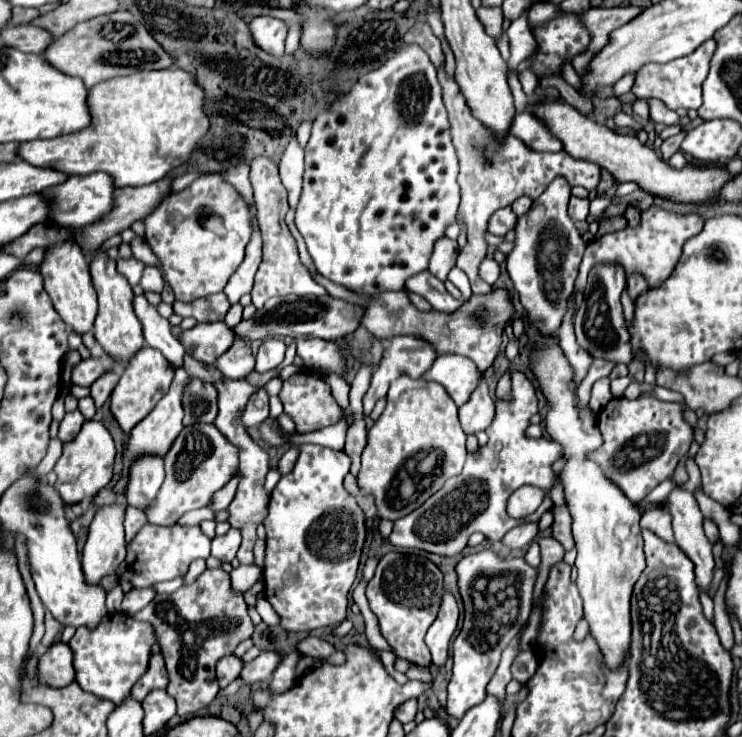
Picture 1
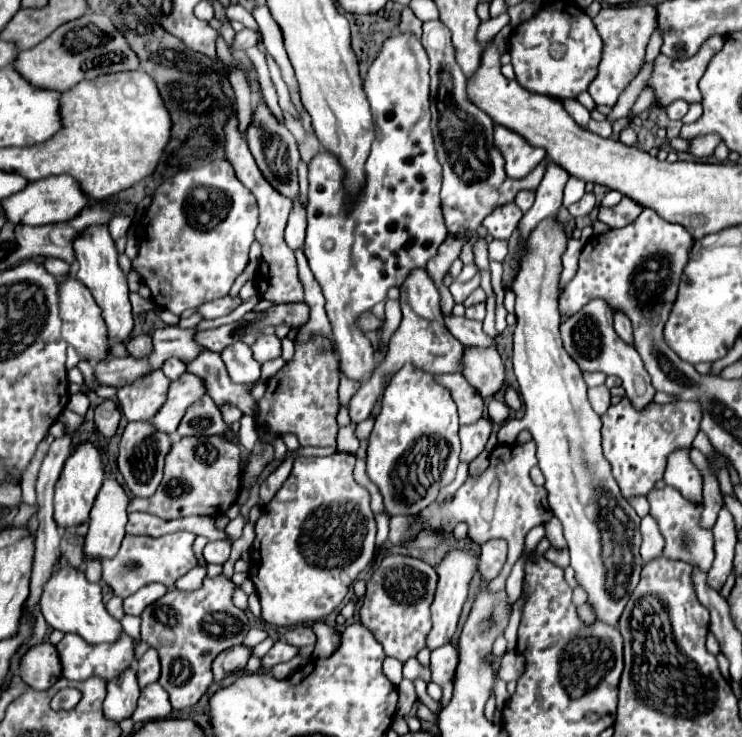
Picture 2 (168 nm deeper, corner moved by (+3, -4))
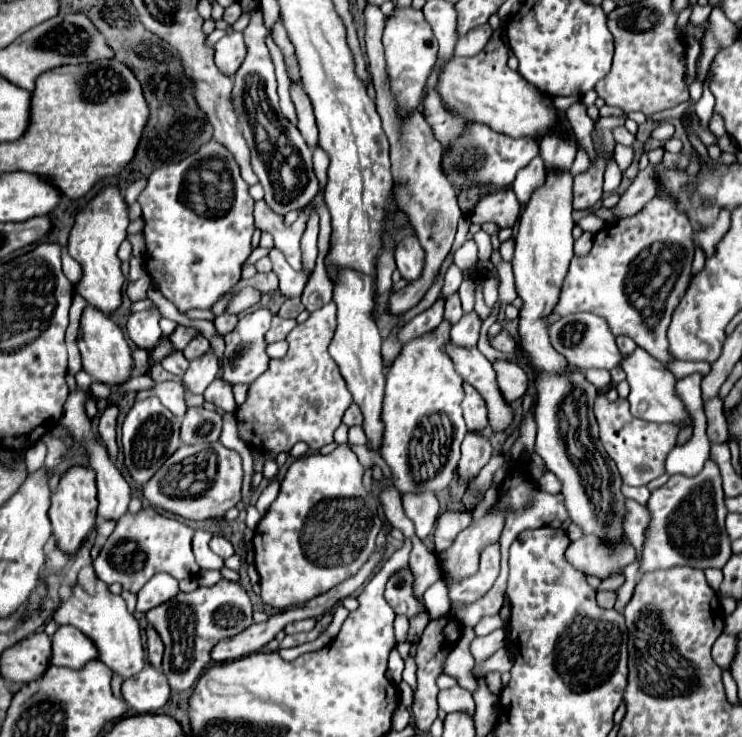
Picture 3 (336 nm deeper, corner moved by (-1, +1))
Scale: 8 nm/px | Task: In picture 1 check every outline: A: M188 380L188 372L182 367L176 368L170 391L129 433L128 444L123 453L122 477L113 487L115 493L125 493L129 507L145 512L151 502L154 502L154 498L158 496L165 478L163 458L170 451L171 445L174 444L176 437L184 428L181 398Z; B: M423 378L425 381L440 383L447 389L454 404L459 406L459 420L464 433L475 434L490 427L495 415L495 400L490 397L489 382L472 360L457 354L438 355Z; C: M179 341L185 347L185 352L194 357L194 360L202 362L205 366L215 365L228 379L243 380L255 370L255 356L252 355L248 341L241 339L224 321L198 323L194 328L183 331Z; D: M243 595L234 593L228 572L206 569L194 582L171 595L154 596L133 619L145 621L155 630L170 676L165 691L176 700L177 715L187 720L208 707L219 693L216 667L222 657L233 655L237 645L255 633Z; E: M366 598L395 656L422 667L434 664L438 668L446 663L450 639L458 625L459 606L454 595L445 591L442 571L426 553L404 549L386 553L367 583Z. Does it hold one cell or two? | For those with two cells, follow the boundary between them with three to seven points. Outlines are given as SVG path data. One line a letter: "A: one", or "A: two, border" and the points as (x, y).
A: two, border (163, 457), (157, 455), (140, 456), (129, 467), (125, 492)
B: two, border (480, 373), (476, 387), (471, 392), (469, 398), (459, 406)
C: two, border (241, 339), (237, 339), (215, 361), (215, 364)
D: one
E: two, border (445, 591), (442, 594), (437, 615), (424, 635), (424, 642), (430, 653), (432, 663)

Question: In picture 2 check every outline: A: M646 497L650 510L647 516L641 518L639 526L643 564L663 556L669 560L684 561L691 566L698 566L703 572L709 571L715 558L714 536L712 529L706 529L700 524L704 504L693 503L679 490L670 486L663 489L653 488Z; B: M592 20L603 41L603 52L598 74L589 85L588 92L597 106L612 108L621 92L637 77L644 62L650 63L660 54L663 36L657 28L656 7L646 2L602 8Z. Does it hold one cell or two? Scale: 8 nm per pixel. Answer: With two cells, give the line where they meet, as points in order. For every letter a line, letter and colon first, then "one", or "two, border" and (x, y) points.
A: two, border (650, 514), (657, 523), (658, 530), (664, 539), (662, 555)
B: two, border (656, 27), (646, 45), (644, 61)

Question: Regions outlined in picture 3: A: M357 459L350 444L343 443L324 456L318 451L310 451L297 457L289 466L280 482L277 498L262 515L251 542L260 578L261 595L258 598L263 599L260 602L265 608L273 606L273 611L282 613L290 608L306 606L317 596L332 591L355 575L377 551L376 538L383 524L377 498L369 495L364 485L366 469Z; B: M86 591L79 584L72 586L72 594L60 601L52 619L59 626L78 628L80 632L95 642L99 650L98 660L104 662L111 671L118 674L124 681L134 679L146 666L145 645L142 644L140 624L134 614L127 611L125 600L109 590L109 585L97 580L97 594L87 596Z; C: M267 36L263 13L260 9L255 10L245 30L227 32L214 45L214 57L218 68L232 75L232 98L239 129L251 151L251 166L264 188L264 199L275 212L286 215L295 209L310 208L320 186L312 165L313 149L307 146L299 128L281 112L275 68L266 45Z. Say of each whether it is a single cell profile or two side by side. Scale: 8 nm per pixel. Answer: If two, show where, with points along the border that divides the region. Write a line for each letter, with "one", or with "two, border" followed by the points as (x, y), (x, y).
A: one
B: one
C: two, border (242, 31), (246, 54), (240, 66), (231, 74)

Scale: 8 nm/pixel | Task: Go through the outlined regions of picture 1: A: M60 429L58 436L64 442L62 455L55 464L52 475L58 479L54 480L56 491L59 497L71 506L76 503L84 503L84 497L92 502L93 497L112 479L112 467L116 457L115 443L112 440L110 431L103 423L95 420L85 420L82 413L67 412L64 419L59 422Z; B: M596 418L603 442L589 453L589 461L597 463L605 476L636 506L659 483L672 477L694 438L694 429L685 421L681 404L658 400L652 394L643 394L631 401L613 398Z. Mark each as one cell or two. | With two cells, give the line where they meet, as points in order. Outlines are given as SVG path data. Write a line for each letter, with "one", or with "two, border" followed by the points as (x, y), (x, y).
A: two, border (85, 420), (73, 438), (64, 442)
B: one

